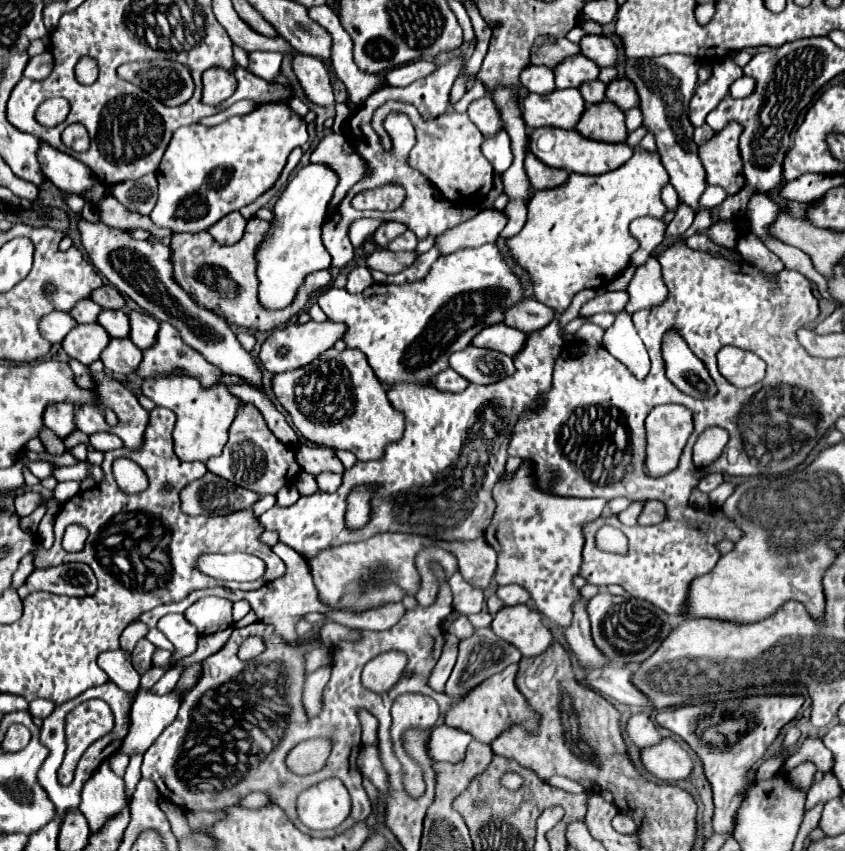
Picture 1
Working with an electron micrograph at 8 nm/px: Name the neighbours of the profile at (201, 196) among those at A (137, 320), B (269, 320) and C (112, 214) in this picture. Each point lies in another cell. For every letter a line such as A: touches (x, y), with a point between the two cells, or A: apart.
A: apart
B: touches (190, 232)
C: touches (158, 225)

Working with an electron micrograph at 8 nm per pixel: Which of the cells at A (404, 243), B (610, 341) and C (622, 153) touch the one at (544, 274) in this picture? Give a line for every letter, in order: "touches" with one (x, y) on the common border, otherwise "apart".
A: apart
B: apart
C: touches (606, 171)

